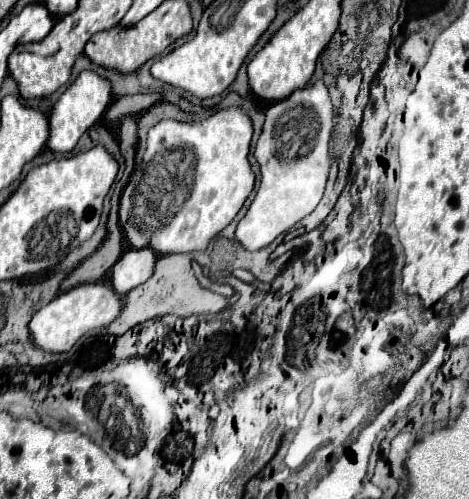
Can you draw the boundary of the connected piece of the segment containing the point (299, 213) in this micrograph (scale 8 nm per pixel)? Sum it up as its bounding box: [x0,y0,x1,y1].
[235,81,335,251]

